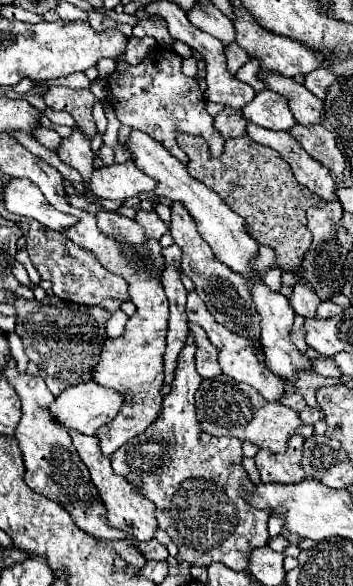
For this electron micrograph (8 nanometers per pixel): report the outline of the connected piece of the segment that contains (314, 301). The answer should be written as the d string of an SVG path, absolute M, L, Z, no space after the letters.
M297 283L293 289L293 295L289 297L289 303L295 315L301 315L307 319L307 317L315 317L315 309L321 303L321 299L317 297L317 293L311 291L307 283Z

